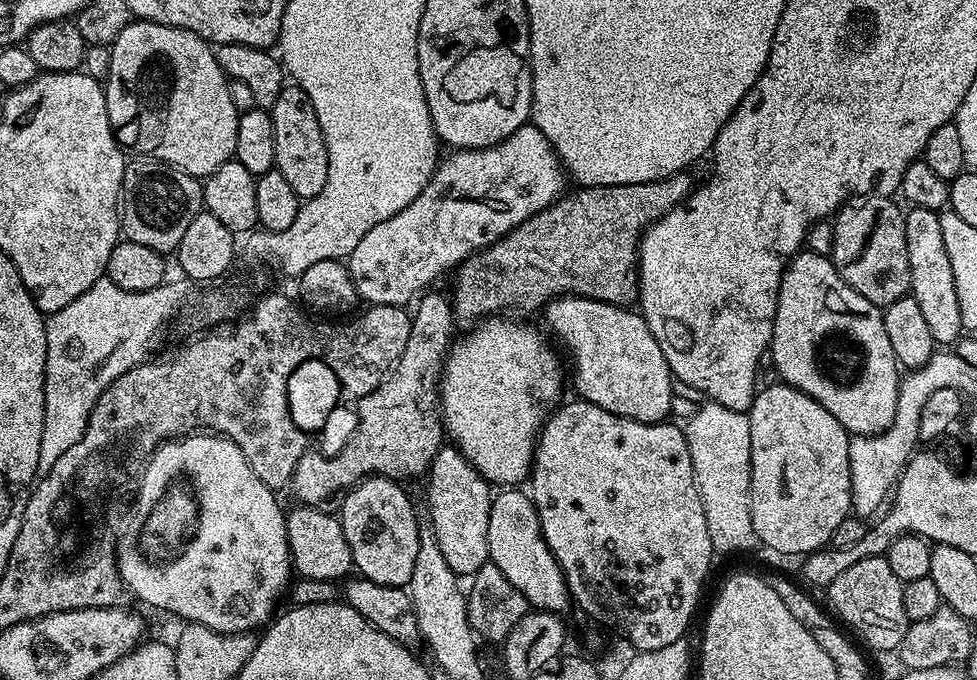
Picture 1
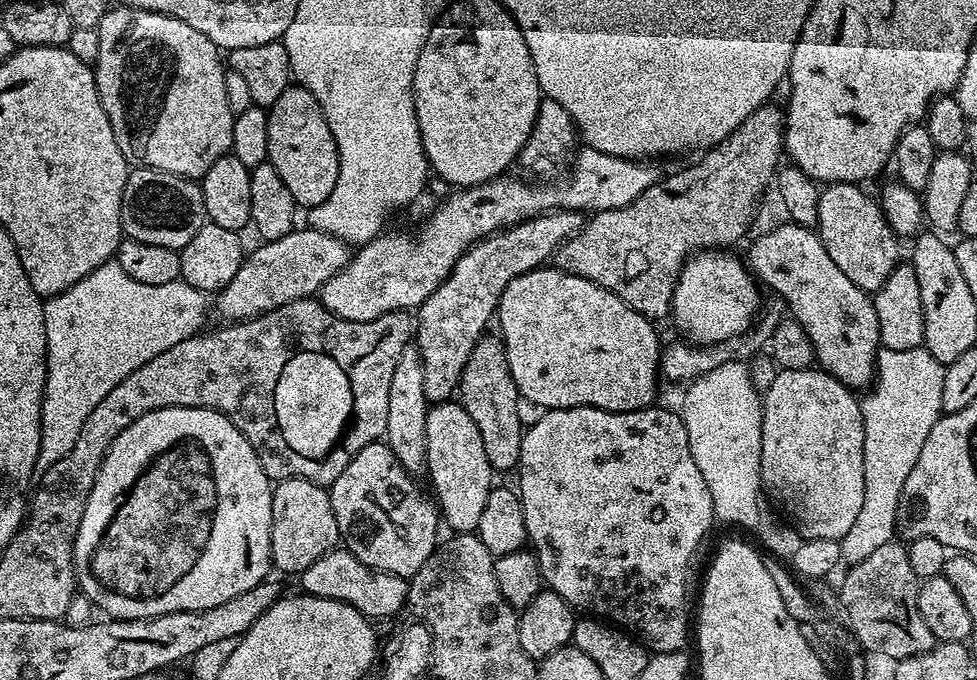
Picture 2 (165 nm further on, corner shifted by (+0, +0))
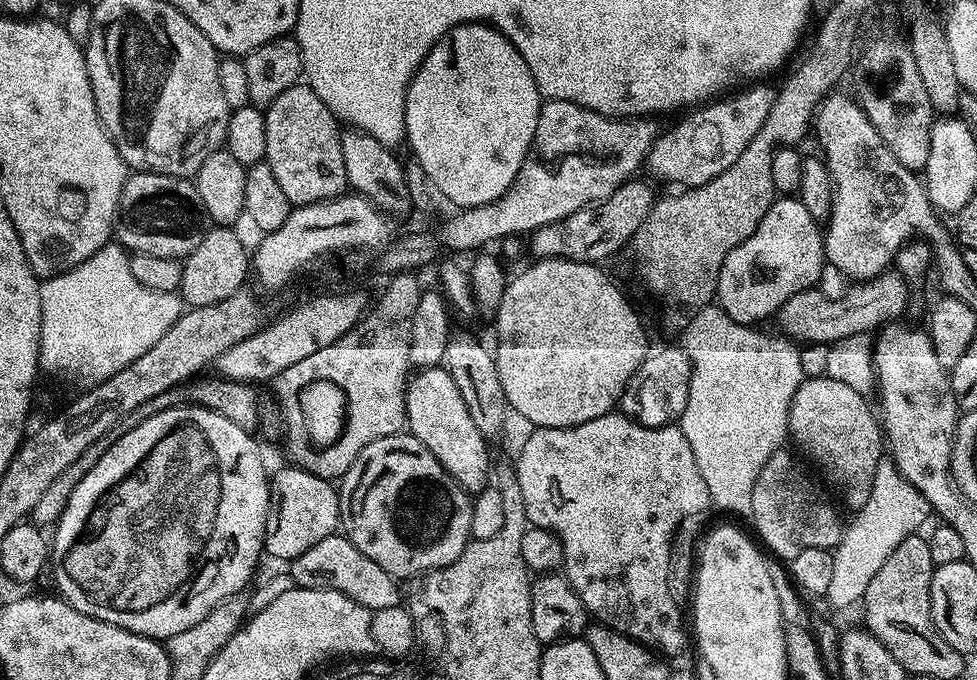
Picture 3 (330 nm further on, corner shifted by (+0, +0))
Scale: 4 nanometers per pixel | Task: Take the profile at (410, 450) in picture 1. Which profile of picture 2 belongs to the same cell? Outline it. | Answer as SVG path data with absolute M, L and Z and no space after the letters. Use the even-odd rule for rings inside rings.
M553 210L550 212L543 212L541 216L535 216L530 218L526 222L516 224L513 228L503 228L501 232L495 232L493 236L488 236L484 240L480 240L473 248L469 248L467 252L462 254L462 258L452 267L452 272L442 281L438 286L438 290L434 290L434 294L430 294L430 298L426 298L426 302L420 305L418 309L418 315L414 320L414 343L417 348L420 349L420 357L424 363L424 377L422 378L422 386L426 386L426 398L432 404L442 404L451 401L453 397L457 395L460 379L462 378L462 370L466 366L466 362L470 358L470 350L474 350L476 343L480 341L481 336L485 335L489 331L488 323L493 323L494 317L497 315L500 307L500 299L502 294L506 290L506 286L516 276L521 276L527 272L533 272L535 268L543 268L555 257L556 251L563 246L570 238L574 238L580 233L586 223L586 216L583 212L570 212L567 210Z

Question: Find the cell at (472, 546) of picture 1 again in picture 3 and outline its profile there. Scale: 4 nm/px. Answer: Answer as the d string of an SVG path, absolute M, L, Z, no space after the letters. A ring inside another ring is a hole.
M443 366L434 368L421 368L407 381L404 397L406 398L406 414L408 415L406 421L406 428L411 435L418 438L418 442L422 442L422 446L426 446L426 450L430 450L430 454L434 454L434 458L438 458L438 462L442 462L442 466L451 474L458 483L465 488L470 494L475 494L485 487L490 480L490 464L488 468L488 444L489 441L478 430L478 426L474 426L474 418L470 418L470 410L466 410L466 402L462 402L462 394L458 391L458 386L454 386L454 378L450 378L450 374Z

